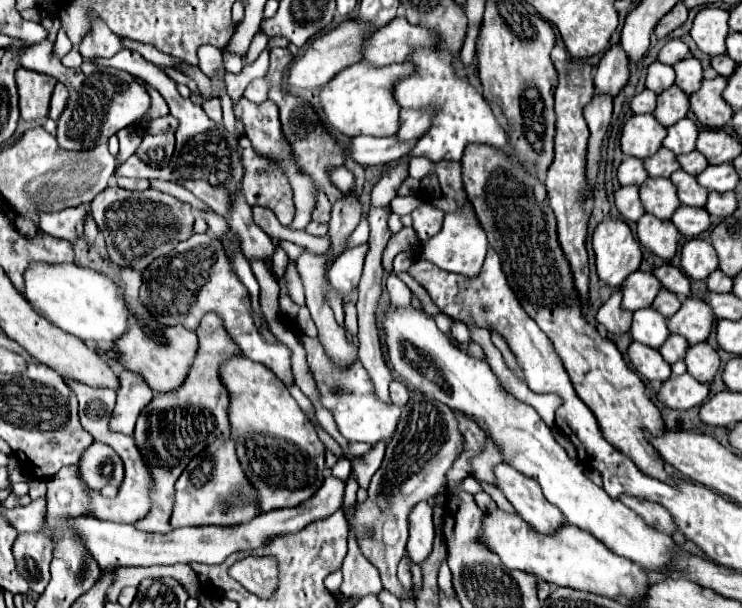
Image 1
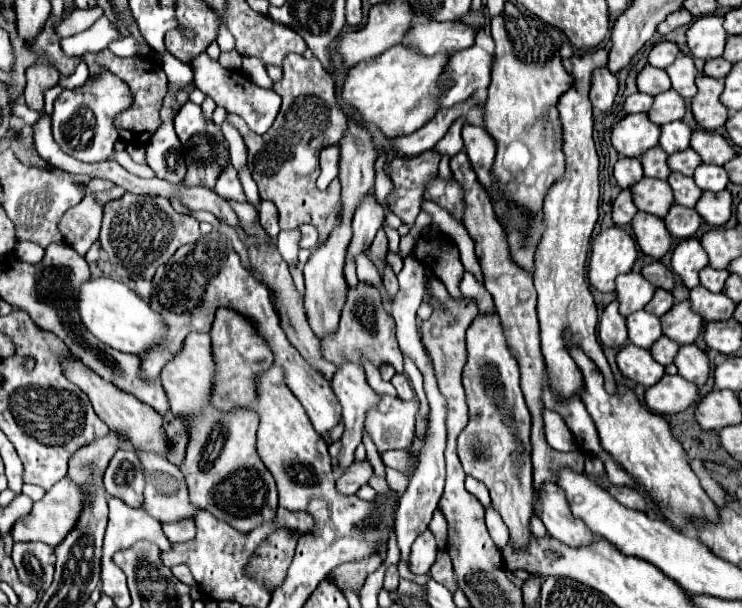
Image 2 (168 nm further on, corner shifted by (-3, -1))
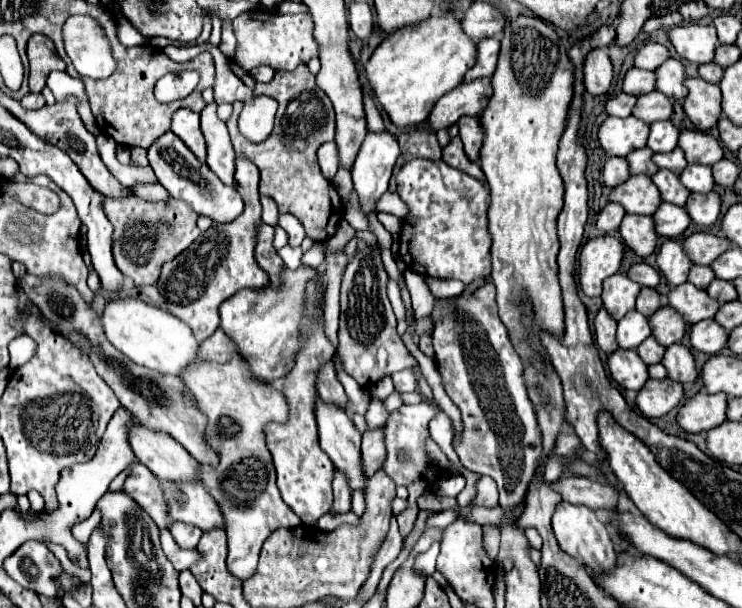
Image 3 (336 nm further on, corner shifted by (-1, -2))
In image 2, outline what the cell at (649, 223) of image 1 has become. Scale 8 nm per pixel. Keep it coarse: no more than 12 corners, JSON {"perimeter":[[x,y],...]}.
{"perimeter":[[637,212],[631,226],[645,254],[659,260],[671,234],[659,216]]}

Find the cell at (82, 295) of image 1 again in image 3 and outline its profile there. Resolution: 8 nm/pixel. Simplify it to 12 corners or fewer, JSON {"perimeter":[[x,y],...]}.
{"perimeter":[[111,297],[107,339],[133,363],[181,377],[199,343],[175,315]]}

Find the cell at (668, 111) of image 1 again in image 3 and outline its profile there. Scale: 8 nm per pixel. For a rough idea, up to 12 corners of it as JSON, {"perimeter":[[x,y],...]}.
{"perimeter":[[659,91],[637,97],[631,115],[645,123],[669,119],[671,99]]}

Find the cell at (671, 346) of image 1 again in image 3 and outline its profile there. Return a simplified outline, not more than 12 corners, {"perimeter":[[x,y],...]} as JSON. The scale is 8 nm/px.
{"perimeter":[[647,337],[635,351],[645,365],[661,363],[665,347]]}

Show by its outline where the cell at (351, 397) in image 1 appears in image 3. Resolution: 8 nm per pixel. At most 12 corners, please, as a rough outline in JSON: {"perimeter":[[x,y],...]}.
{"perimeter":[[403,405],[385,423],[383,469],[397,485],[435,481],[427,423],[439,409]]}

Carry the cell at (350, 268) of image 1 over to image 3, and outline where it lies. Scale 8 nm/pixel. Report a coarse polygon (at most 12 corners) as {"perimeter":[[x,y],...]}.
{"perimeter":[[367,131],[351,169],[365,213],[387,191],[399,143]]}

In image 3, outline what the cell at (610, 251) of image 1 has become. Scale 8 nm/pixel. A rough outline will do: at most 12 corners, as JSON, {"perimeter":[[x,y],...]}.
{"perimeter":[[603,235],[579,253],[579,287],[601,295],[601,281],[619,271],[623,243]]}

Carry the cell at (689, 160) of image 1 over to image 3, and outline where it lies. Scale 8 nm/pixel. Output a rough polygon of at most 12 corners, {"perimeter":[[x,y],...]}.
{"perimeter":[[679,147],[673,153],[653,155],[659,169],[681,173],[687,167]]}

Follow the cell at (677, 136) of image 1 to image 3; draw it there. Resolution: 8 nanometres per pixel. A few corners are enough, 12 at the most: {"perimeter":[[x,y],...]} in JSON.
{"perimeter":[[667,121],[649,125],[647,147],[669,153],[677,147],[679,129]]}

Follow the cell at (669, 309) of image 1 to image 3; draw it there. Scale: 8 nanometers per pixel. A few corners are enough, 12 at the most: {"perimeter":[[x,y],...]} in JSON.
{"perimeter":[[643,287],[637,297],[637,311],[651,317],[661,307],[659,293]]}

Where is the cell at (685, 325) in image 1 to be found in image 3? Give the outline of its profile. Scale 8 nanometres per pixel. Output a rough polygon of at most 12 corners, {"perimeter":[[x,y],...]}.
{"perimeter":[[671,307],[651,315],[651,335],[663,347],[679,343],[685,319]]}

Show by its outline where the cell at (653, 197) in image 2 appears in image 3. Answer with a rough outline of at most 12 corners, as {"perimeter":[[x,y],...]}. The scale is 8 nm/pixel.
{"perimeter":[[633,175],[607,201],[653,215],[661,195],[651,177]]}

